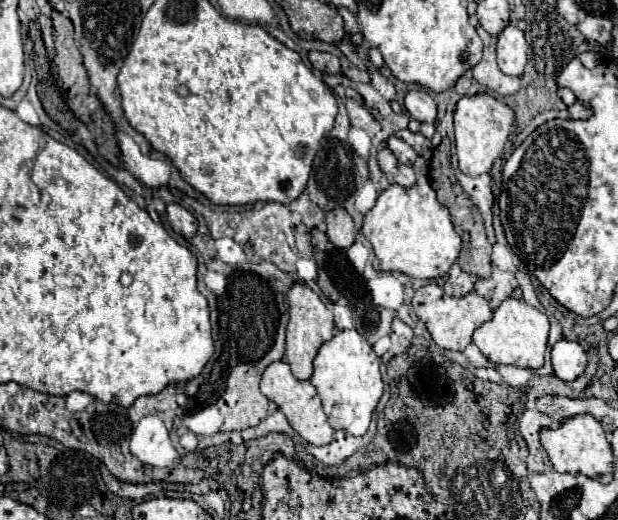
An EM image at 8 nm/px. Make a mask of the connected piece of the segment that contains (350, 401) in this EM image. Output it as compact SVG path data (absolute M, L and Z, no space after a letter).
M340 330L332 340L324 342L314 358L314 374L310 382L316 386L328 422L334 430L346 430L352 436L366 434L372 412L382 398L382 372L380 358L362 334L356 330Z

